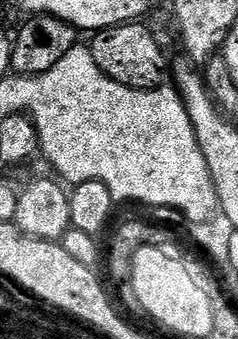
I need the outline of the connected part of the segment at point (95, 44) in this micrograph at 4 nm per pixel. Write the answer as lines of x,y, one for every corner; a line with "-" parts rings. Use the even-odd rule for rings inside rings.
137,21
135,23
123,23
117,27
107,27
104,31
95,32
91,36
92,43
90,42
90,50
98,69
102,69
102,73
106,73
106,77
118,81
118,85
126,85
130,89
138,89
139,91
153,91
155,87
165,86
167,79
164,78
167,75
169,78
170,75
168,59
164,56
164,51
160,48
155,33
146,24
147,22

